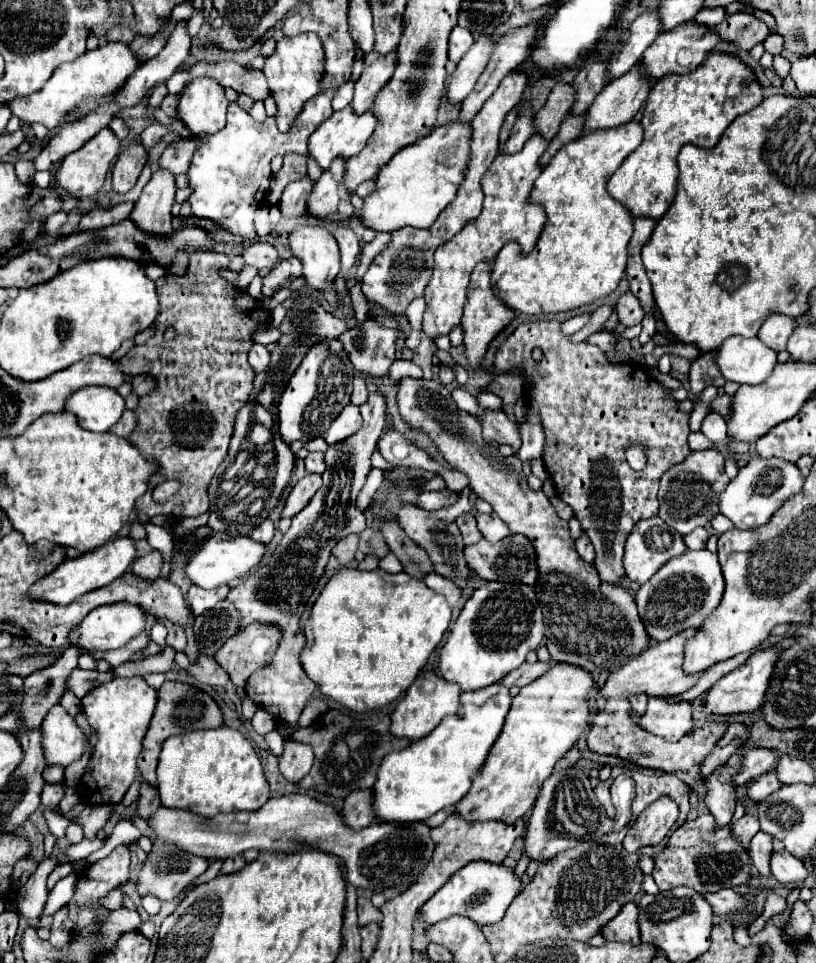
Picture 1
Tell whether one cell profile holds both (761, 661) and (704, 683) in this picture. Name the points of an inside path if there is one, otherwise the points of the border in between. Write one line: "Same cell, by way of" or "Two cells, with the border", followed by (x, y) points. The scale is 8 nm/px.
Two cells, with the border (705, 694), (719, 679), (745, 664), (754, 652)

